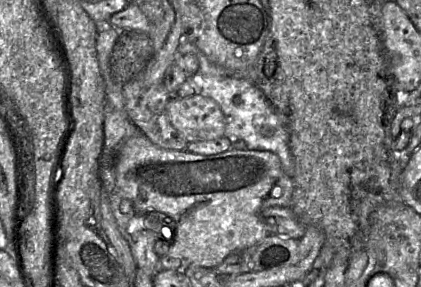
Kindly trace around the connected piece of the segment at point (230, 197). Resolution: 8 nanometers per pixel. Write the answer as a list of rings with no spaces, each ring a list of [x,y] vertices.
[[[111,24],[110,26],[108,30],[97,31],[96,49],[108,100],[102,153],[115,154],[118,151],[115,169],[116,192],[129,200],[137,213],[159,213],[165,216],[159,220],[163,220],[170,227],[172,237],[156,240],[154,251],[159,257],[181,259],[184,266],[215,268],[233,251],[255,245],[270,235],[260,213],[268,207],[290,207],[293,179],[284,173],[279,157],[269,151],[229,149],[215,155],[201,155],[191,151],[165,150],[152,144],[129,120],[125,110],[123,84],[115,82],[111,77],[110,57],[119,32]]]

